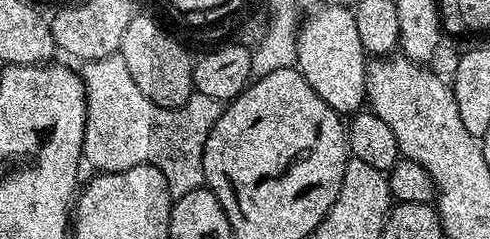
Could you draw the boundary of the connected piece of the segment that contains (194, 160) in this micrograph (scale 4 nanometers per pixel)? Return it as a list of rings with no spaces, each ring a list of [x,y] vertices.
[[[112,54],[84,62],[79,69],[84,81],[85,100],[87,101],[87,121],[84,129],[84,162],[93,167],[92,170],[105,174],[107,172],[123,172],[136,165],[149,164],[160,170],[167,178],[168,191],[172,198],[189,193],[204,184],[205,174],[202,171],[202,155],[206,139],[224,111],[224,102],[207,94],[194,93],[180,107],[161,107],[143,96],[139,87],[132,80],[126,62],[119,54]]]

